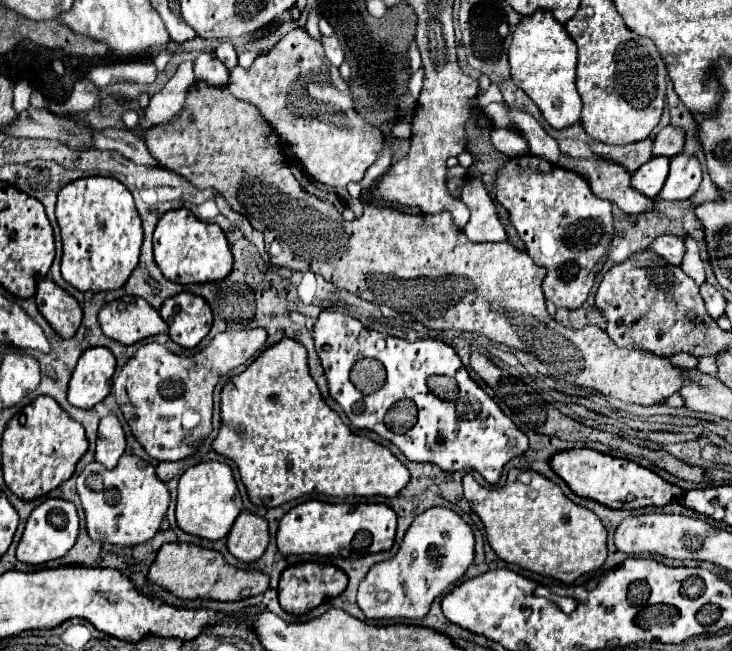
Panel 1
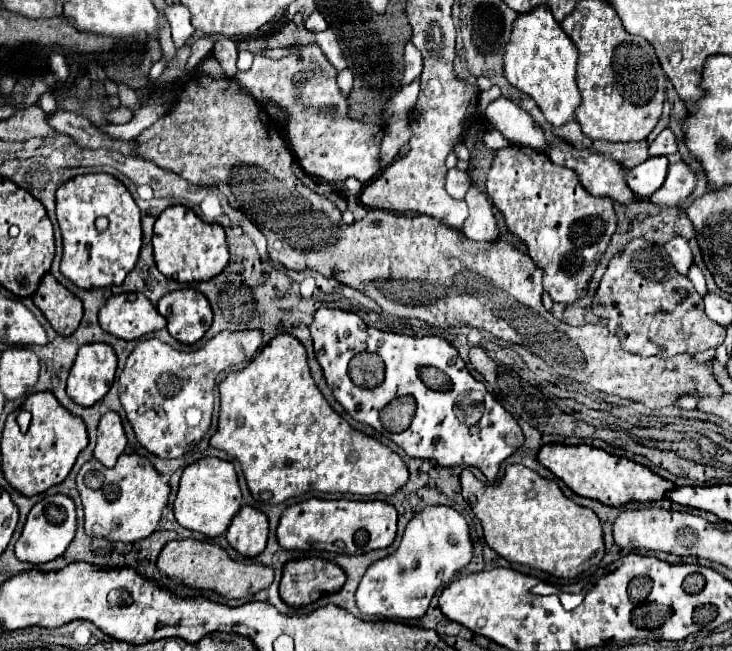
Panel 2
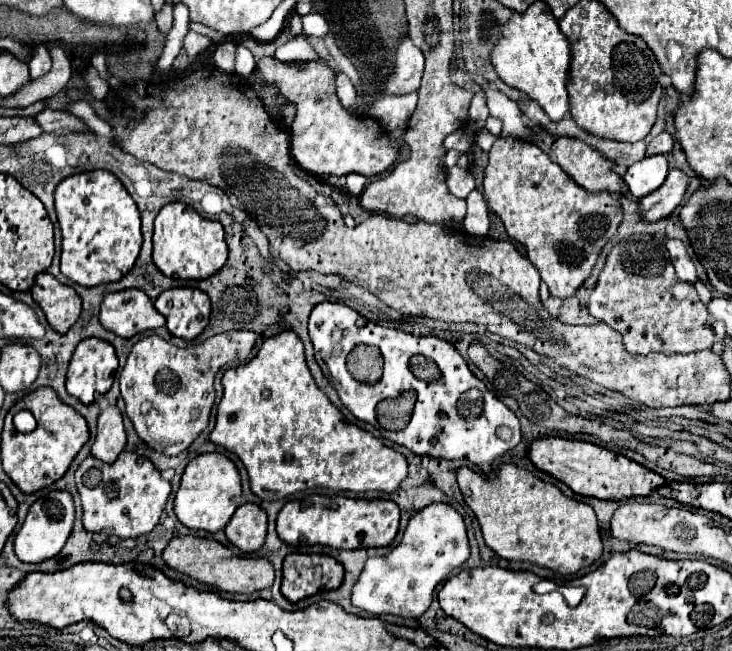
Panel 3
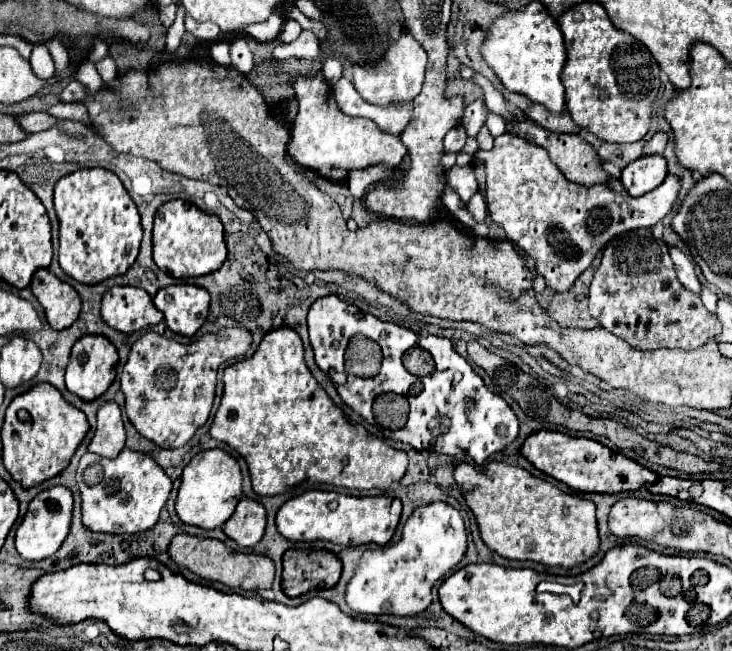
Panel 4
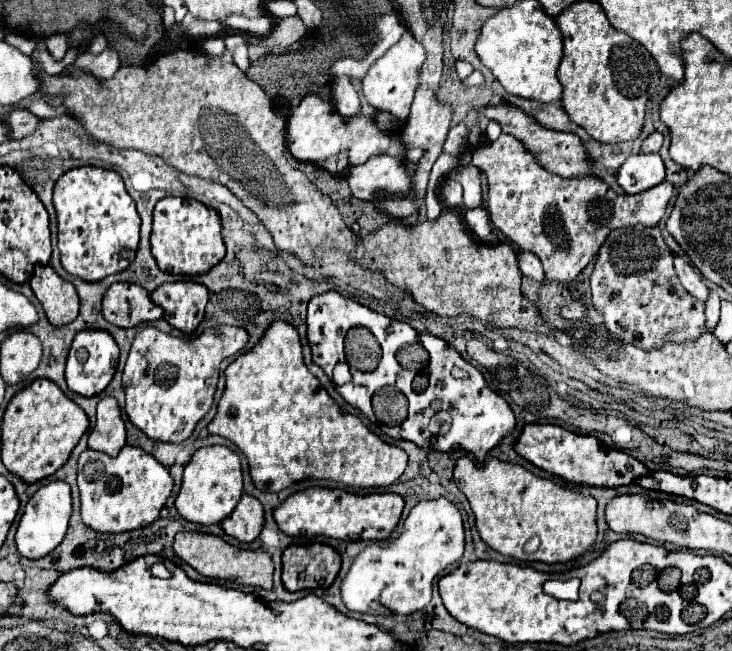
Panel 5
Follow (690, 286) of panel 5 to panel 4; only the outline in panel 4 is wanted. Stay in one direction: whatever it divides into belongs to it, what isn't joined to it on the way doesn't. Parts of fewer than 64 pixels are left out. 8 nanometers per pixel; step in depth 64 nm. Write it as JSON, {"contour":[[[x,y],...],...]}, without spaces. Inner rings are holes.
{"contour":[[[670,248],[670,254],[672,254],[672,260],[674,260],[674,268],[676,268],[676,276],[678,280],[682,282],[684,288],[688,288],[690,292],[694,294],[700,294],[702,290],[702,284],[698,282],[698,276],[694,272],[694,264],[690,262],[690,258],[680,252],[678,248]]]}

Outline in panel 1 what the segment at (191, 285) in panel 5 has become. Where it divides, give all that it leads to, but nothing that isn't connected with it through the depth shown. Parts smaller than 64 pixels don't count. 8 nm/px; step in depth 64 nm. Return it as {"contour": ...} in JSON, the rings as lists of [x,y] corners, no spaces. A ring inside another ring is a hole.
{"contour":[[[190,292],[164,300],[160,316],[168,322],[170,338],[184,348],[194,348],[212,328],[210,306],[202,296]]]}

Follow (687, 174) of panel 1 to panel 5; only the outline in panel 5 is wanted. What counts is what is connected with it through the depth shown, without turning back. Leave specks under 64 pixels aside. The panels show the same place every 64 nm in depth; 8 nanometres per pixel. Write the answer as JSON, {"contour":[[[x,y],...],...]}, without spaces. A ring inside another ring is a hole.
{"contour":[[[500,134],[496,142],[476,148],[472,162],[488,178],[488,210],[494,226],[520,250],[534,252],[542,260],[548,280],[560,282],[572,282],[596,256],[600,244],[614,228],[638,222],[656,226],[674,192],[674,186],[666,180],[640,194],[628,196],[616,194],[594,174],[574,178],[556,176],[544,170],[520,140],[508,134]]]}

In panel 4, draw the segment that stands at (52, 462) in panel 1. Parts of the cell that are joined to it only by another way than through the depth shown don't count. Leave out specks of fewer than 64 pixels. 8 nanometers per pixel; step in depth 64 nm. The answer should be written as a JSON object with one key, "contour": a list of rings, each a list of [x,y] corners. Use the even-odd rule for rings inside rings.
{"contour":[[[36,384],[28,392],[16,396],[6,408],[6,418],[2,426],[4,468],[24,488],[32,488],[48,478],[54,478],[68,466],[72,454],[84,440],[88,428],[90,426],[84,412],[68,404],[60,396],[60,392],[52,388],[52,384]],[[18,410],[26,410],[30,414],[30,422],[22,422],[18,418]]]}

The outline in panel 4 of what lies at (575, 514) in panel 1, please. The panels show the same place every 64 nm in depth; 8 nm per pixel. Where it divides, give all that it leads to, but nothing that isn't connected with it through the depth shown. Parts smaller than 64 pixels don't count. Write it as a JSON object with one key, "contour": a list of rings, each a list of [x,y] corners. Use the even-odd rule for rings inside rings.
{"contour":[[[462,462],[454,470],[454,480],[476,516],[480,538],[500,556],[572,568],[598,552],[600,540],[592,500],[574,492],[562,492],[524,468],[504,462],[490,462],[482,472]]]}

